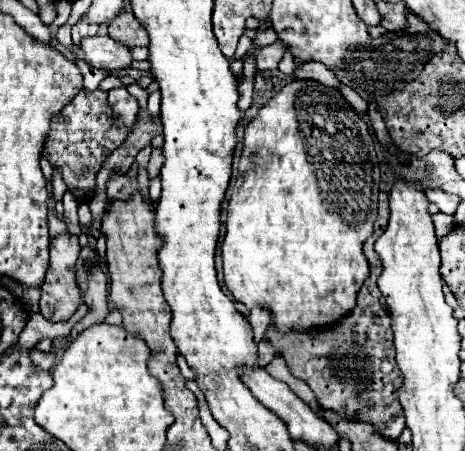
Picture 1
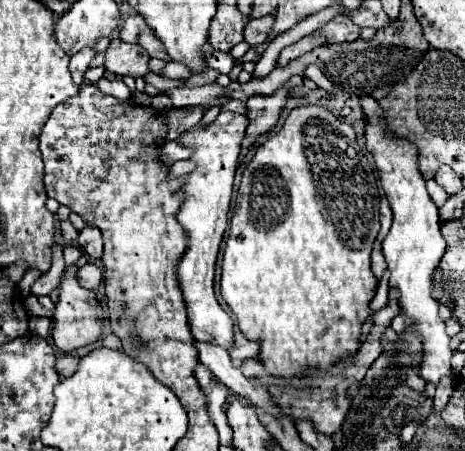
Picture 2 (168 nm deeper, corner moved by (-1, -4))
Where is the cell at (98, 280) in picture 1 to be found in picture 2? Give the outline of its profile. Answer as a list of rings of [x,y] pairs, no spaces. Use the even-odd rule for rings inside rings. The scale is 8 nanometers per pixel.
[[[94,262],[84,264],[78,270],[78,282],[86,290],[96,290],[102,284],[102,270],[100,270],[100,266],[96,266]]]

